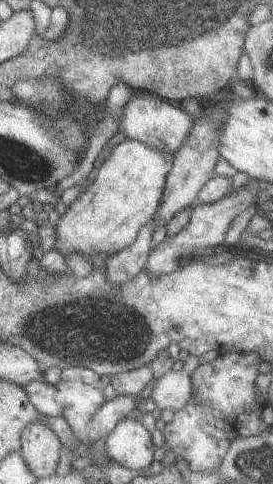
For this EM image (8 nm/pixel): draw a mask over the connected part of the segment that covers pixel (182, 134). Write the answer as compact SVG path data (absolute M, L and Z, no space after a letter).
M134 92L119 114L122 116L119 123L121 134L124 134L128 139L145 143L155 150L172 154L173 158L191 132L194 123L191 115L185 113L181 108L173 106L165 100L151 98L147 92Z

